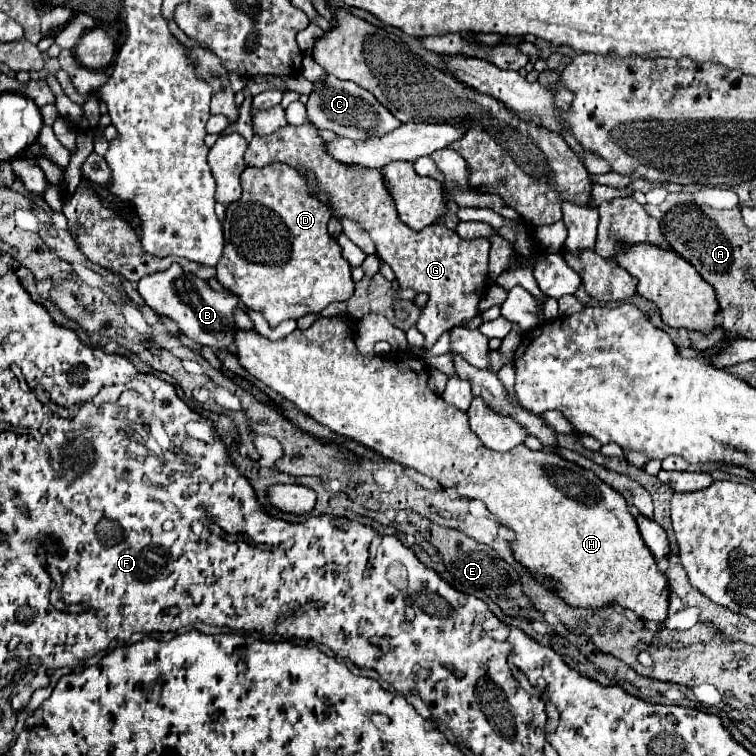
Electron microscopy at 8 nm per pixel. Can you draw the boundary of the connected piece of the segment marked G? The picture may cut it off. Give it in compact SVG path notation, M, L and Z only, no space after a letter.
M311 124L283 126L269 136L253 136L253 140L249 142L249 148L245 152L245 164L261 168L261 166L267 166L273 162L285 162L293 168L309 166L317 174L319 186L329 196L331 206L341 216L347 216L347 218L353 218L355 222L359 222L363 226L363 230L373 238L373 242L377 246L379 260L387 262L393 268L397 284L401 288L413 288L415 292L429 292L429 302L421 310L421 316L417 322L417 330L425 336L423 348L429 350L445 330L449 330L451 326L455 326L463 320L477 316L477 304L487 290L487 264L489 264L489 248L491 248L489 240L487 238L463 240L457 236L457 232L445 228L443 224L427 226L423 230L413 230L413 228L405 226L397 218L397 210L393 206L393 200L389 198L389 192L385 192L385 188L383 188L385 184L383 184L381 172L379 170L353 170L353 166L341 166L339 162L333 162L333 158L329 158L329 154L325 154L325 150L321 150L321 142L323 140L321 140L317 128Z

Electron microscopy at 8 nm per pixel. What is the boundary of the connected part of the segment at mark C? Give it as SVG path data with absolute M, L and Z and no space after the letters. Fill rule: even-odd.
M327 76L325 82L315 82L315 90L307 102L307 114L317 128L327 128L335 134L347 134L347 138L367 138L369 134L385 134L399 126L399 120L375 100L375 96L353 82Z

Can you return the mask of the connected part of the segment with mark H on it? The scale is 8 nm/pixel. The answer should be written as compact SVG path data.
M323 318L307 330L299 330L299 336L287 336L275 342L257 332L239 330L235 336L237 358L251 376L335 434L355 440L401 466L415 468L419 474L435 478L443 488L453 488L461 498L479 498L487 510L515 534L511 540L515 560L531 570L537 580L561 596L569 606L605 608L619 604L637 618L663 626L669 610L667 576L657 568L653 554L649 554L639 534L637 520L619 492L599 480L591 470L561 458L557 452L533 452L525 446L517 446L509 452L485 448L471 432L464 411L447 404L439 395L432 401L427 398L427 366L421 358L411 354L403 354L397 362L381 356L365 358L355 348L351 324L353 322L343 322L341 318Z

